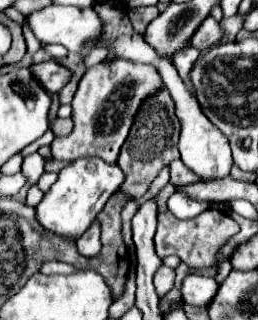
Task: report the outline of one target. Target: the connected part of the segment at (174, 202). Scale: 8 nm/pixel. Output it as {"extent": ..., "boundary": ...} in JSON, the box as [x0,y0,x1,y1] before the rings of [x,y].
{"extent":[167,192,211,218],"boundary":[[[175,192],[169,202],[167,208],[177,216],[177,218],[193,218],[201,212],[205,212],[207,208],[211,208],[211,202],[201,202],[195,198],[189,198],[185,192]]]}

